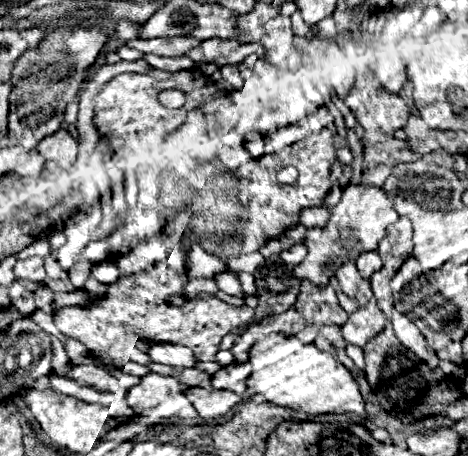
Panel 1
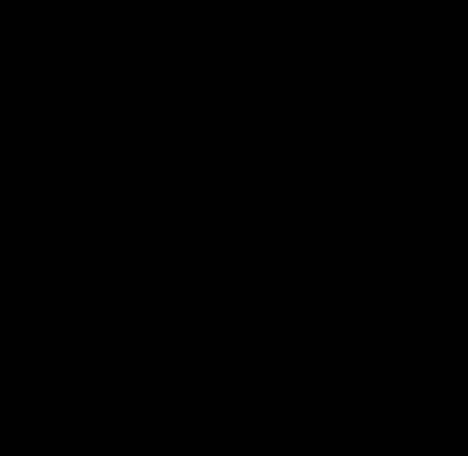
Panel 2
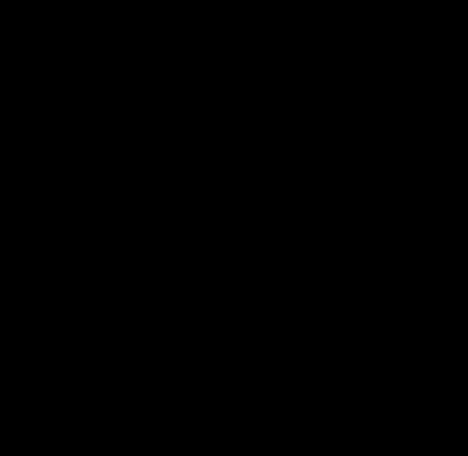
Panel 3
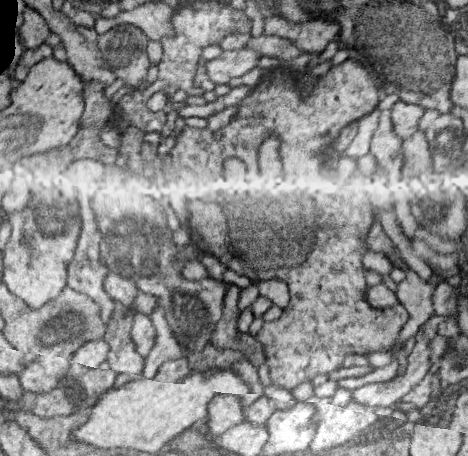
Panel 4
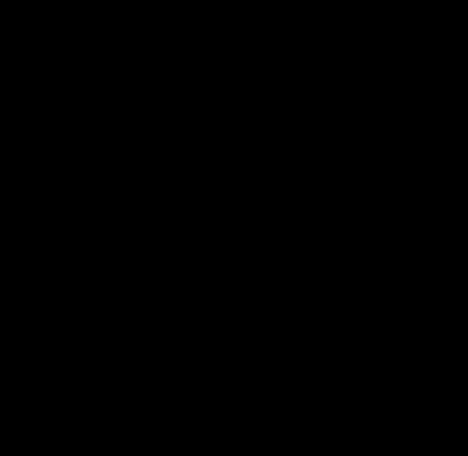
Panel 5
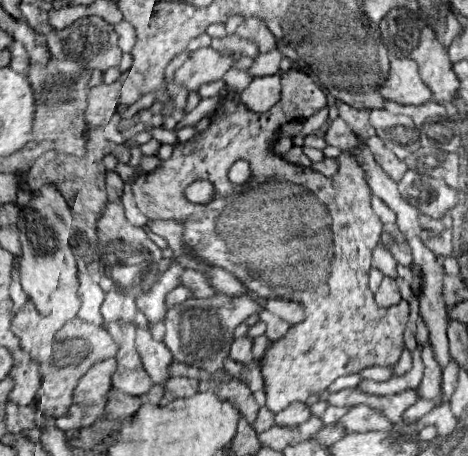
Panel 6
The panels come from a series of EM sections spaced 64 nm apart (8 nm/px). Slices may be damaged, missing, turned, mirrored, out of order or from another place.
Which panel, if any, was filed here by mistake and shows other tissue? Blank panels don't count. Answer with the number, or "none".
none

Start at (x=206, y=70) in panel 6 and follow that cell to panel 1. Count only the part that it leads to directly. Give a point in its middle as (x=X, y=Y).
(x=278, y=38)

